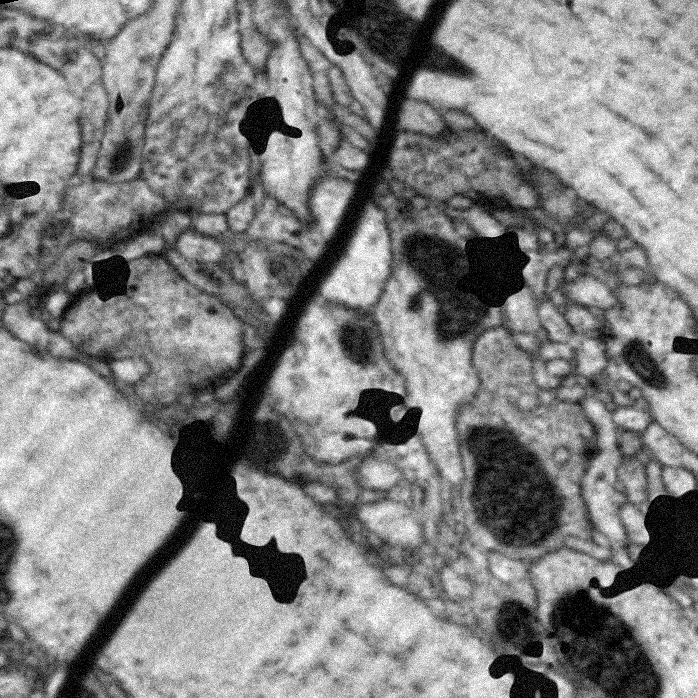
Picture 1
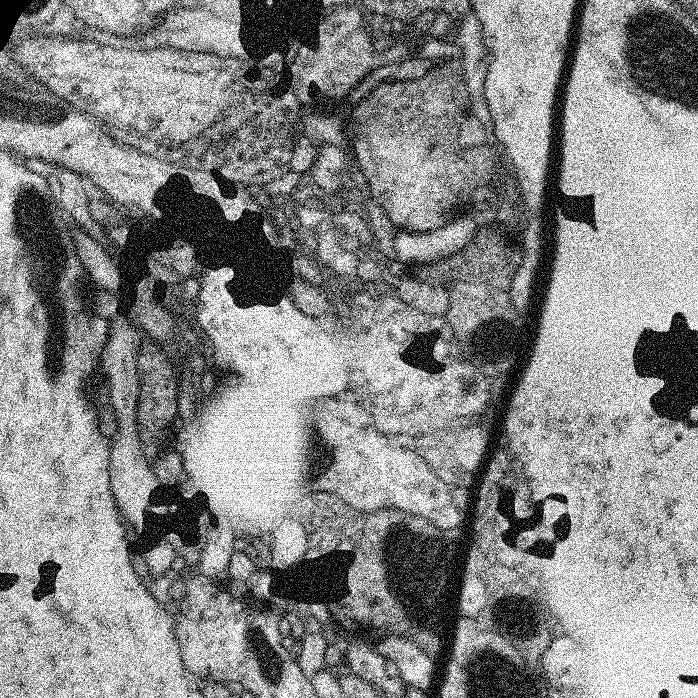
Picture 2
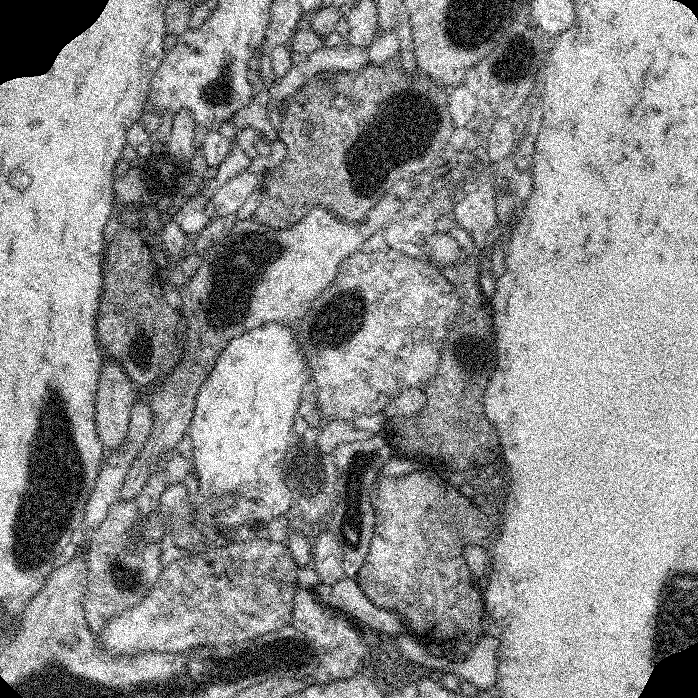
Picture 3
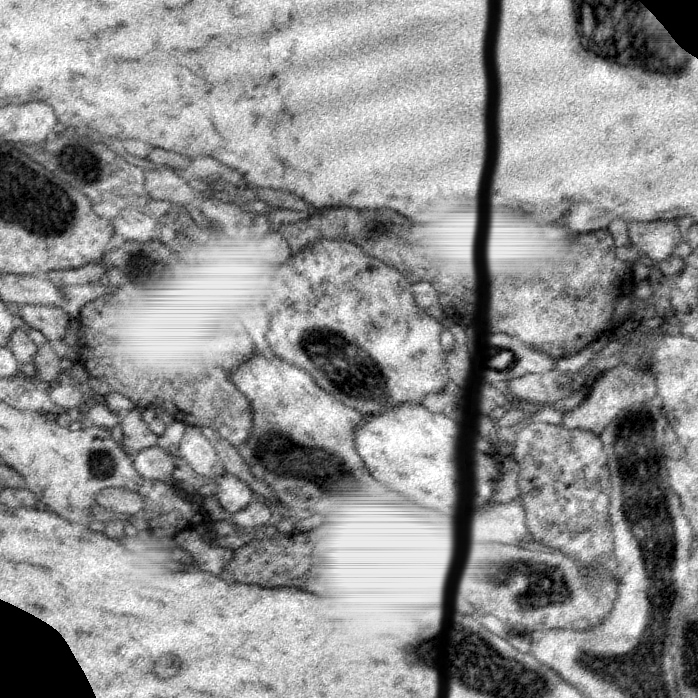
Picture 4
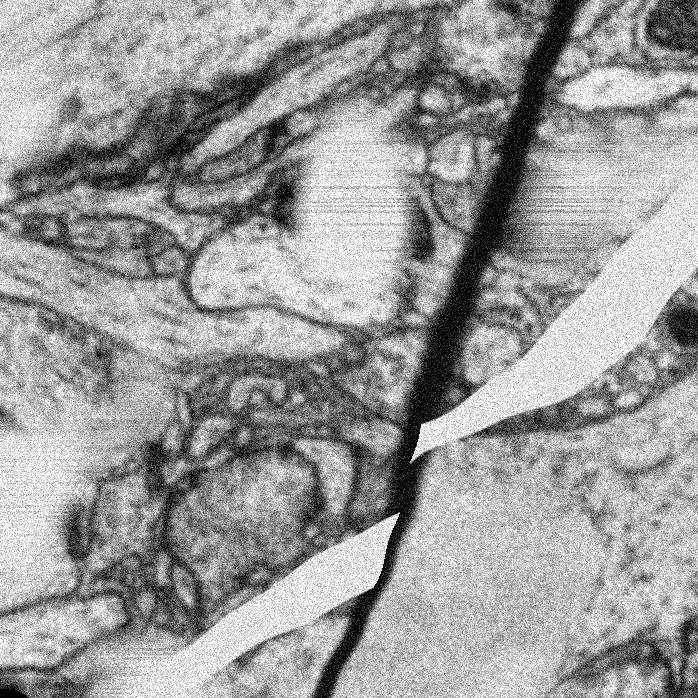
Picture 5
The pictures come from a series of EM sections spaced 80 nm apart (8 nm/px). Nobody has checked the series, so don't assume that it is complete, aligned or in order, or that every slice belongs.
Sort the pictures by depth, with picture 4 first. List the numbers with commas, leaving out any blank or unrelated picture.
4, 3, 1, 2, 5

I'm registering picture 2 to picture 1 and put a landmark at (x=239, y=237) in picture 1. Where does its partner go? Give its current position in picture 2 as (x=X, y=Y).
(x=298, y=188)

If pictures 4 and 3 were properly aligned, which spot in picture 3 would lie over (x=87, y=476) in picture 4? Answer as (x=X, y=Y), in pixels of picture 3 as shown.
(x=203, y=89)

